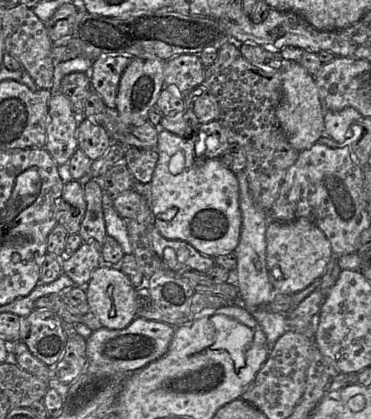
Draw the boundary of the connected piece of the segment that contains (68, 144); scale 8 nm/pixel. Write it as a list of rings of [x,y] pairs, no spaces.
[[[61,92],[51,94],[45,149],[58,166],[66,165],[78,149],[77,127],[84,117],[85,114],[75,115],[64,94]]]

